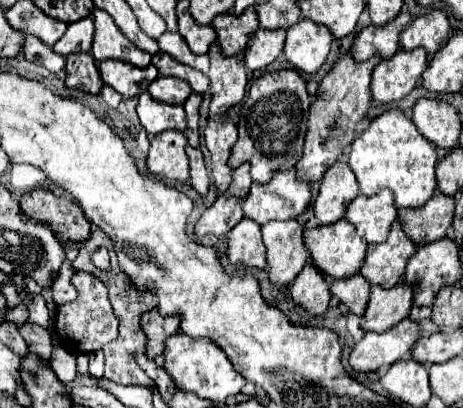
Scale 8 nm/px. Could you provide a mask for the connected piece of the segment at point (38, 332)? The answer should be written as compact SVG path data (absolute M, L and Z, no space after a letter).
M25 323L25 325L19 327L19 333L21 333L21 337L25 339L29 353L39 355L41 361L47 363L47 361L49 361L49 355L51 355L51 349L53 349L49 331L43 329L43 327L39 327L39 325Z

